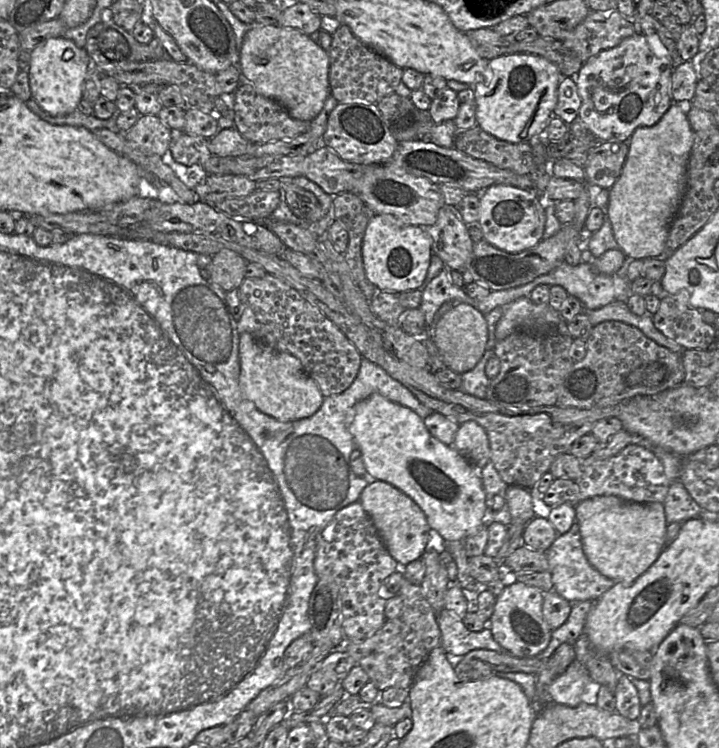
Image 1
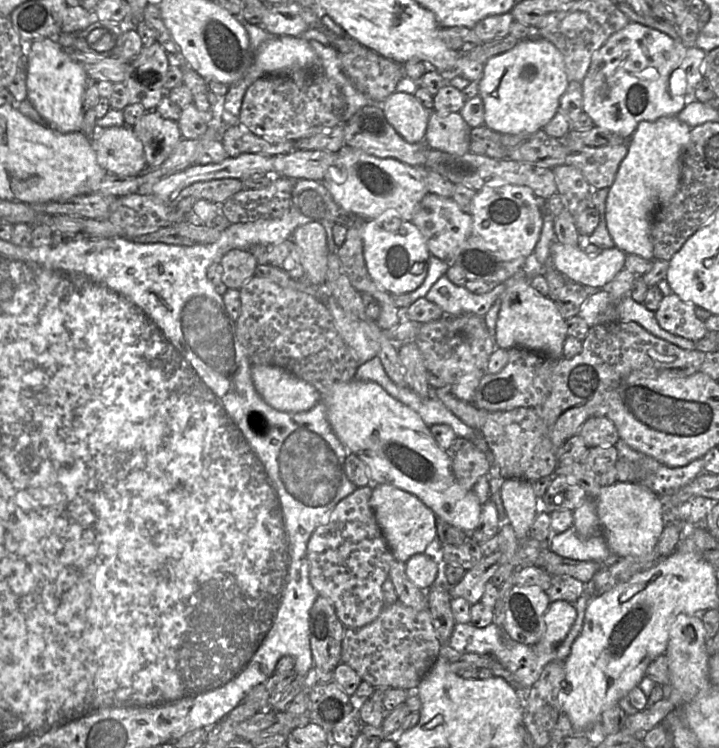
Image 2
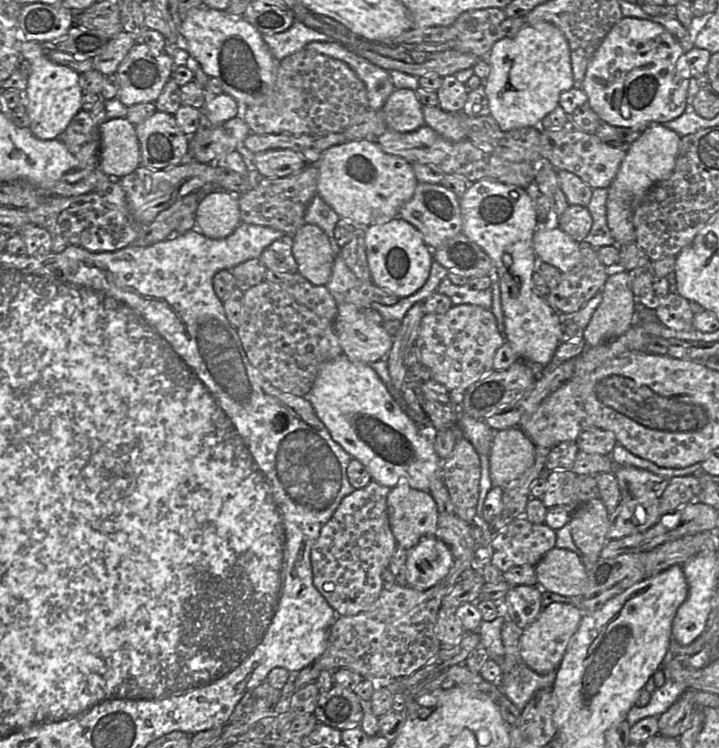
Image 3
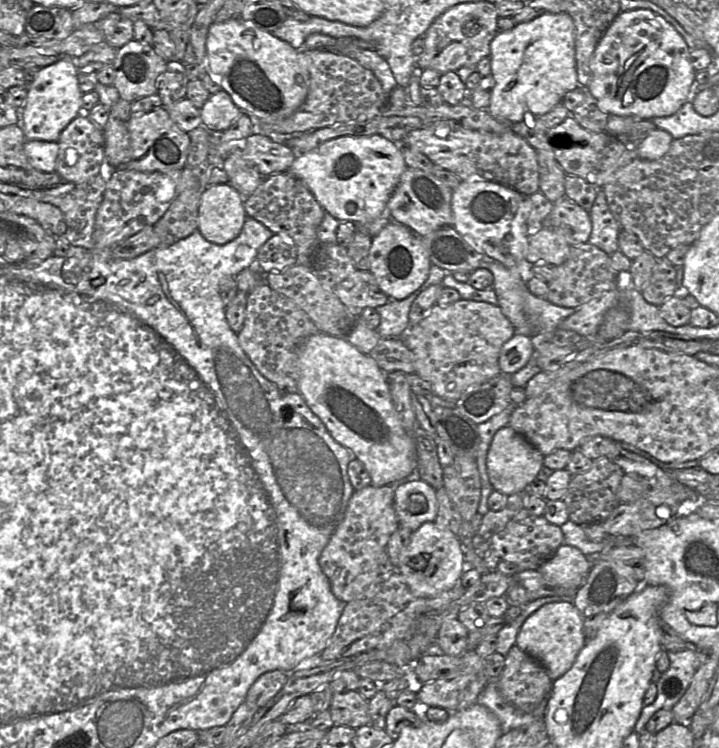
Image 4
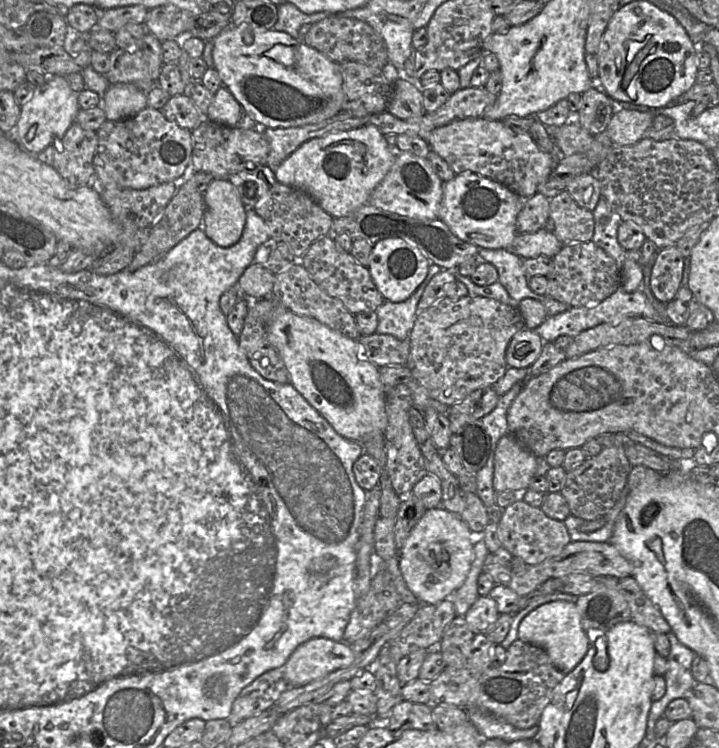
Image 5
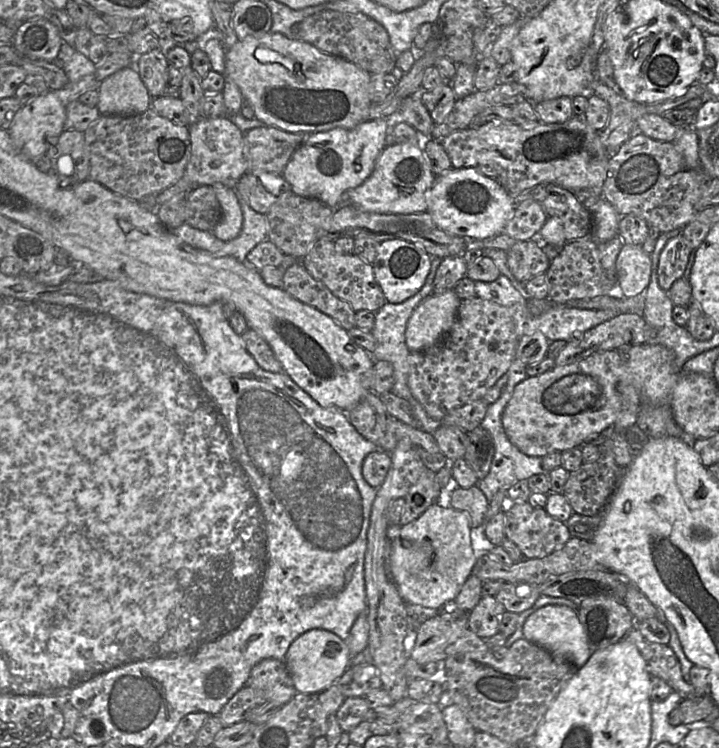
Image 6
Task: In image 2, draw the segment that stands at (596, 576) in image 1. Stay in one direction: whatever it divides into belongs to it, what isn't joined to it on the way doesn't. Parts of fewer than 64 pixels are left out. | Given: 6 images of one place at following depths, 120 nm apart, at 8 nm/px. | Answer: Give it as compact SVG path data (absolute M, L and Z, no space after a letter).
M571 526L562 533L552 533L548 548L563 558L575 561L594 561L600 565L611 565L619 559L608 548L601 529L597 535L582 538Z

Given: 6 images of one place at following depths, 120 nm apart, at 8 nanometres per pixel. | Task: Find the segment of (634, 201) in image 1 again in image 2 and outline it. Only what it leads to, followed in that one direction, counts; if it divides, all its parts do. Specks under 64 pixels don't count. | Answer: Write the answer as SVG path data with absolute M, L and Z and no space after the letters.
M677 116L641 121L627 139L628 153L621 161L606 199L606 224L615 246L625 254L654 259L650 227L654 214L666 205L680 187L682 158L691 127Z

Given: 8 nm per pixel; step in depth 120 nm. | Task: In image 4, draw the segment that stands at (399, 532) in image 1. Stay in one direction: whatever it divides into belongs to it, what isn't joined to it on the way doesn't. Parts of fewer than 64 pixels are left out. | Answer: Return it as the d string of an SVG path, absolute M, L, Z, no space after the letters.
M417 473L398 484L394 489L394 509L399 526L407 527L414 532L423 523L433 522L438 509L436 491L431 485L419 479Z

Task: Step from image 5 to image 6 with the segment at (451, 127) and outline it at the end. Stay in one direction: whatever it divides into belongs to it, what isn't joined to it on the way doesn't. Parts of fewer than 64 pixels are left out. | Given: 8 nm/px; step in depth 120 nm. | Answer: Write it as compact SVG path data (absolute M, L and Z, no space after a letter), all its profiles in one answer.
M572 116L563 123L540 122L531 129L524 129L515 122L492 120L478 128L454 131L440 142L449 156L453 169L474 168L496 181L512 196L539 184L556 184L570 192L589 190L595 195L602 196L610 156L607 156L598 132L591 128L582 116Z

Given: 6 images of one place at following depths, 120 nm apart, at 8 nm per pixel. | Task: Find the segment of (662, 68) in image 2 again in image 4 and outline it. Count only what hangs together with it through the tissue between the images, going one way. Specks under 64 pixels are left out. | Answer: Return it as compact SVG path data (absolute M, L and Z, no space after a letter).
M649 9L621 11L591 57L591 81L587 90L598 101L599 108L609 115L632 116L639 120L671 116L694 94L697 72L691 65L690 52L684 38L659 14Z

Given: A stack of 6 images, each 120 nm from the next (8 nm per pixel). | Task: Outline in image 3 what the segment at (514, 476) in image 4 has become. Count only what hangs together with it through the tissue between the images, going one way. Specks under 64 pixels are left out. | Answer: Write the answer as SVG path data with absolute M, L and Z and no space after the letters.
M519 428L494 433L489 452L489 473L493 486L505 488L533 465L535 445Z

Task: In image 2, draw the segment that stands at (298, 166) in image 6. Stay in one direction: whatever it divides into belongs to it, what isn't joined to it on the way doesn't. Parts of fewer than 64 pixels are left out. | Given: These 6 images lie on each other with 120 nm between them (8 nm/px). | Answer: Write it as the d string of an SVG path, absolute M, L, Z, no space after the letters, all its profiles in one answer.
M346 145L334 154L334 162L321 182L344 214L355 215L365 221L378 217L388 209L398 212L403 220L411 221L420 201L428 193L423 169L412 167L393 158L378 158Z

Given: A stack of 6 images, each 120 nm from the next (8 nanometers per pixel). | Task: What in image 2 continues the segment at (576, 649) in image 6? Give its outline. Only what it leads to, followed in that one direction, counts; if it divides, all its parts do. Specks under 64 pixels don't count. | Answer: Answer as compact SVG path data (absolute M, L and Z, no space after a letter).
M564 600L552 601L544 614L545 631L537 643L542 649L553 649L567 636L576 619L574 604Z

